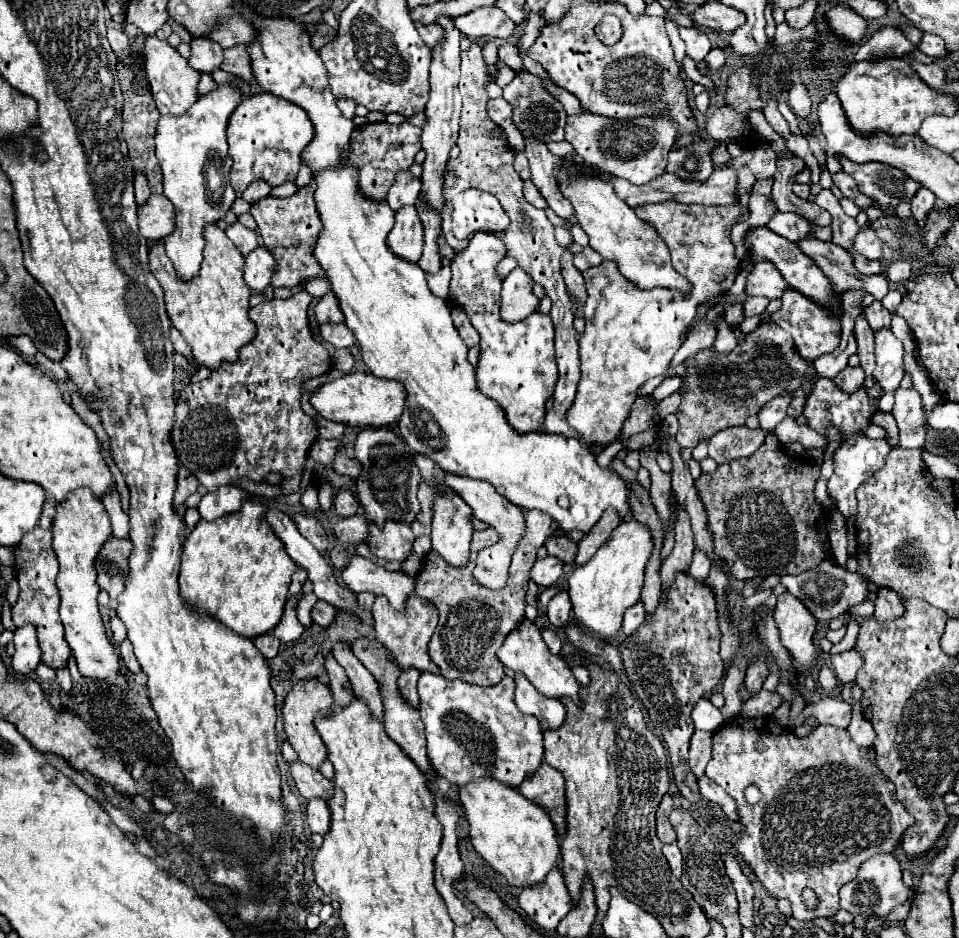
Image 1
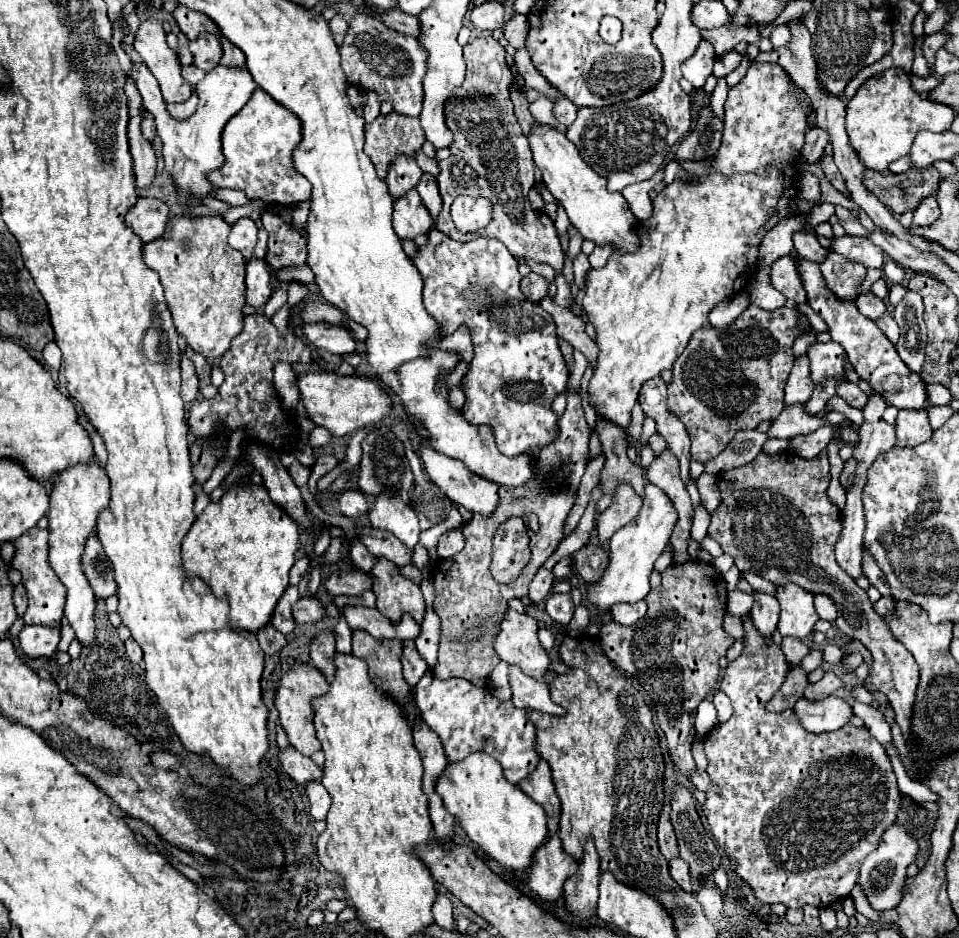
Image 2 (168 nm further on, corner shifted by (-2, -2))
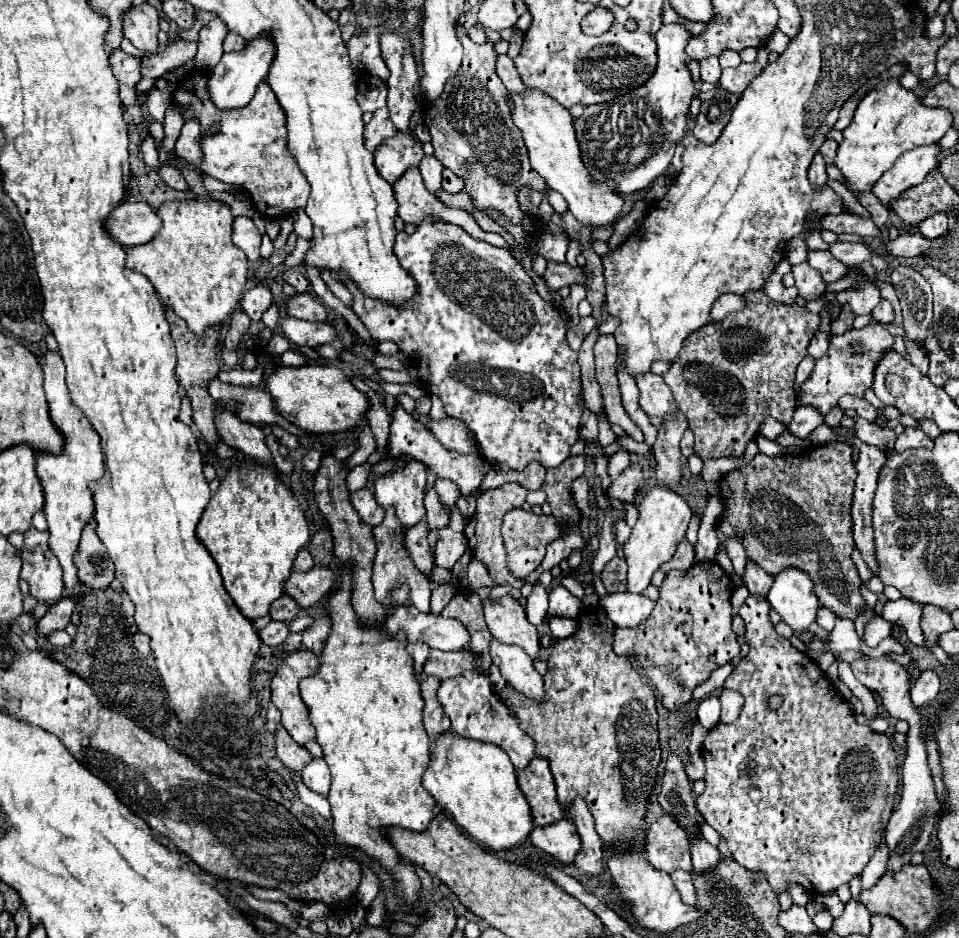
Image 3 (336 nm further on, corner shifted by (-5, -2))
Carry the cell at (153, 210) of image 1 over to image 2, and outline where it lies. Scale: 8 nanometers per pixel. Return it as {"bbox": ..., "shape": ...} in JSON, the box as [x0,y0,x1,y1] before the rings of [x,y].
{"bbox":[125,198,169,244],"shape":[[[139,198],[127,212],[125,224],[143,240],[143,244],[159,238],[167,226],[169,208],[155,198]]]}

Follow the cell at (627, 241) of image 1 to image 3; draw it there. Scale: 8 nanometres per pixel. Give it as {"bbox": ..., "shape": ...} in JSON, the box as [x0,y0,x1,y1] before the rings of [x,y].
{"bbox":[510,90,624,228],"shape":[[[526,90],[522,94],[510,94],[514,100],[514,124],[522,130],[524,144],[528,148],[532,168],[546,180],[548,188],[560,192],[568,202],[570,212],[576,216],[578,222],[594,228],[614,224],[620,216],[624,200],[616,194],[614,182],[598,182],[590,176],[586,166],[580,158],[580,148],[576,142],[572,116],[564,106],[560,106],[554,98],[540,90]]]}

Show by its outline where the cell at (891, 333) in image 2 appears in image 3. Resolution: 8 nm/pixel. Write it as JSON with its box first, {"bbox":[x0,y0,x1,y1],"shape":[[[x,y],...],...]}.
{"bbox":[872,300,894,324],"shape":[[[882,300],[874,310],[872,310],[874,318],[880,322],[880,324],[890,324],[894,320],[894,310],[892,310],[892,304],[888,300]]]}

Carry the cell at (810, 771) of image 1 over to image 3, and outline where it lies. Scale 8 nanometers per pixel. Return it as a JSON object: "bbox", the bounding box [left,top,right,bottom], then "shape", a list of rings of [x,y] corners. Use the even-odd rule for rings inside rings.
{"bbox":[696,596,900,894],"shape":[[[748,596],[744,606],[740,608],[740,616],[746,622],[744,638],[746,638],[746,644],[750,646],[750,652],[740,660],[740,664],[734,668],[734,672],[726,678],[724,688],[740,692],[744,696],[746,704],[744,704],[744,708],[742,708],[742,712],[740,712],[736,722],[732,722],[732,724],[716,724],[708,732],[708,736],[706,736],[704,744],[702,744],[702,756],[704,756],[704,762],[706,762],[706,776],[704,776],[706,790],[704,790],[702,796],[696,798],[696,806],[698,806],[700,814],[702,814],[702,818],[706,820],[706,824],[710,824],[726,840],[728,850],[734,856],[734,860],[740,866],[744,866],[746,870],[764,872],[766,880],[770,882],[770,886],[772,886],[772,890],[776,894],[788,892],[790,884],[798,884],[810,894],[828,894],[828,892],[834,892],[838,886],[848,884],[854,876],[862,874],[864,866],[868,864],[868,860],[878,850],[878,846],[882,842],[882,836],[884,836],[884,830],[886,830],[886,822],[890,820],[890,814],[894,810],[894,800],[896,800],[898,788],[900,788],[900,782],[898,782],[898,758],[896,758],[892,742],[890,742],[890,738],[886,734],[878,734],[878,732],[870,730],[868,726],[856,724],[854,714],[850,710],[850,704],[838,694],[838,690],[830,684],[826,674],[818,670],[816,662],[812,658],[804,656],[802,652],[798,652],[796,648],[792,648],[792,644],[786,638],[776,634],[772,622],[768,618],[768,610],[770,610],[770,604],[766,600],[754,598],[754,596]],[[774,694],[784,696],[784,704],[776,712],[772,712],[768,708],[768,698],[774,696]]]}

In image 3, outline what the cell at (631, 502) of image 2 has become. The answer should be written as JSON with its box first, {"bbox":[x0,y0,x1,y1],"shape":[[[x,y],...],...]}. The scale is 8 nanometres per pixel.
{"bbox":[608,464,642,504],"shape":[[[632,464],[628,466],[608,488],[608,496],[610,498],[616,498],[616,500],[622,500],[626,504],[632,504],[636,500],[636,492],[640,488],[640,480],[642,478],[642,470],[638,464]]]}

